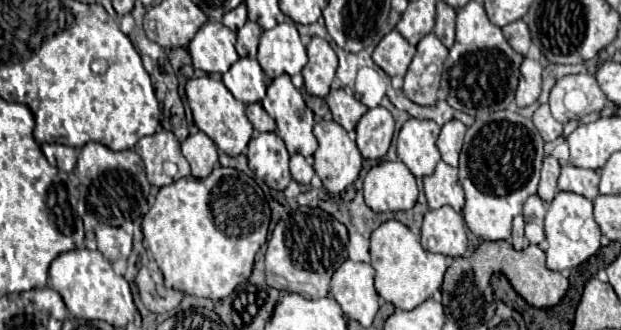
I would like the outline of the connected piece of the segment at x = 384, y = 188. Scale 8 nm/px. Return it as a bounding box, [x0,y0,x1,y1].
[363,161,417,211]

